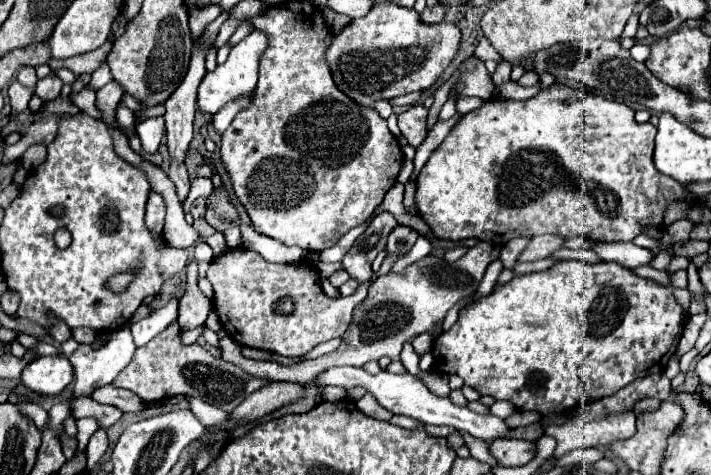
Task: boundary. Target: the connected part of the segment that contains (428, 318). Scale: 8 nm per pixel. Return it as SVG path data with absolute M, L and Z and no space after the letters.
M478 242L470 248L458 262L446 264L442 258L426 256L412 266L408 266L400 274L386 274L380 276L370 284L370 292L364 302L354 308L352 324L348 326L346 334L342 336L342 344L336 352L320 356L316 360L304 360L294 366L280 366L276 362L260 362L250 360L240 354L240 346L230 338L222 338L222 358L238 364L252 376L268 378L268 380L298 380L308 382L314 380L320 372L334 368L334 366L364 366L370 360L378 360L380 356L390 356L392 360L400 360L402 344L412 340L422 332L434 330L444 318L446 312L462 298L472 296L484 276L486 266L500 256L500 248L488 242Z

